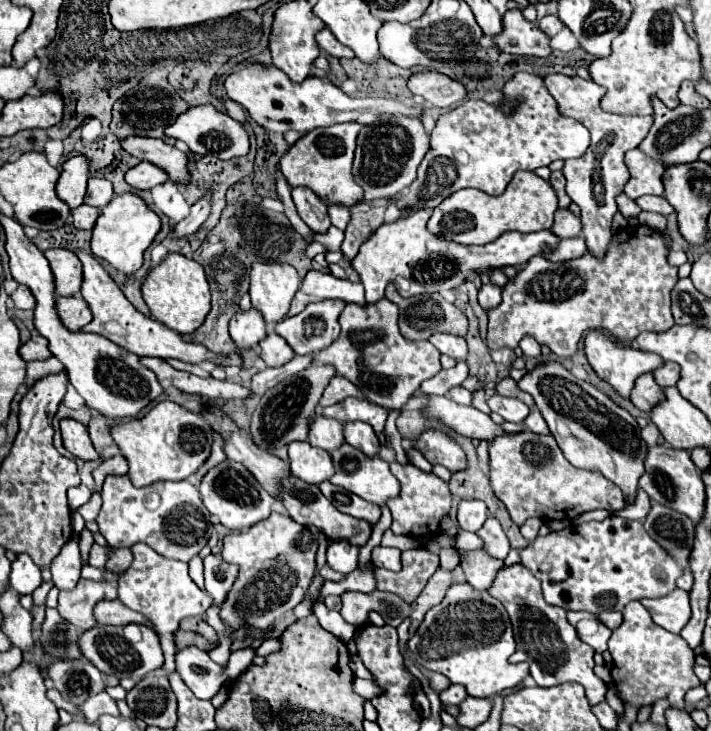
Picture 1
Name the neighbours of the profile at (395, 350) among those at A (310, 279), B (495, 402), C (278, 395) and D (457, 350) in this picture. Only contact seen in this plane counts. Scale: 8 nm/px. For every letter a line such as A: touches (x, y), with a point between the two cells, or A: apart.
A: touches (356, 302)
B: apart
C: touches (326, 365)
D: touches (435, 346)

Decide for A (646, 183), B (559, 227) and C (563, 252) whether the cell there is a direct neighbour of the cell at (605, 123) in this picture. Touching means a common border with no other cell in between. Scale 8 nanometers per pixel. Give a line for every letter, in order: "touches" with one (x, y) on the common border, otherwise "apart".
A: touches (627, 168)
B: touches (582, 225)
C: touches (585, 243)

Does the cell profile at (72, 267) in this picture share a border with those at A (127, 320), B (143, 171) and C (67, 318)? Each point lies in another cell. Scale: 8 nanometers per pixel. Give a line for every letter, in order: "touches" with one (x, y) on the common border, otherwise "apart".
A: touches (82, 272)
B: apart
C: touches (67, 296)

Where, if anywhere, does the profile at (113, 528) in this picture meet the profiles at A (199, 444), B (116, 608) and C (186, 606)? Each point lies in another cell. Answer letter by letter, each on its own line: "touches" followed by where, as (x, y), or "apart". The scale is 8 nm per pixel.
A: touches (153, 482)
B: apart
C: touches (158, 552)

